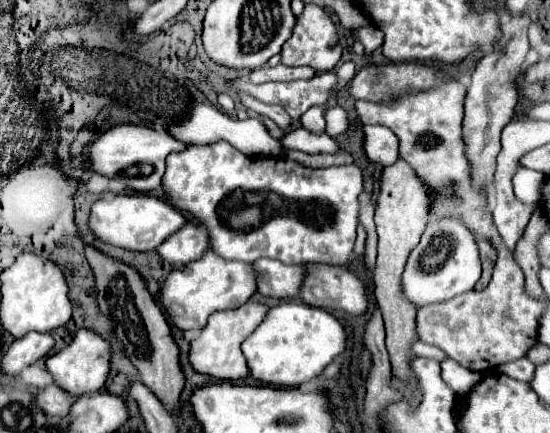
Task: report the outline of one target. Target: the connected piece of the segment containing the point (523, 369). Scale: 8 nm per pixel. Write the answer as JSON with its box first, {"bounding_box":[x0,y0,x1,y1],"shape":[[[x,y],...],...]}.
{"bounding_box":[500,357,534,381],"shape":[[[526,357],[520,361],[510,361],[508,365],[500,365],[500,371],[508,377],[514,377],[518,381],[530,381],[534,373],[534,363],[530,363]]]}

